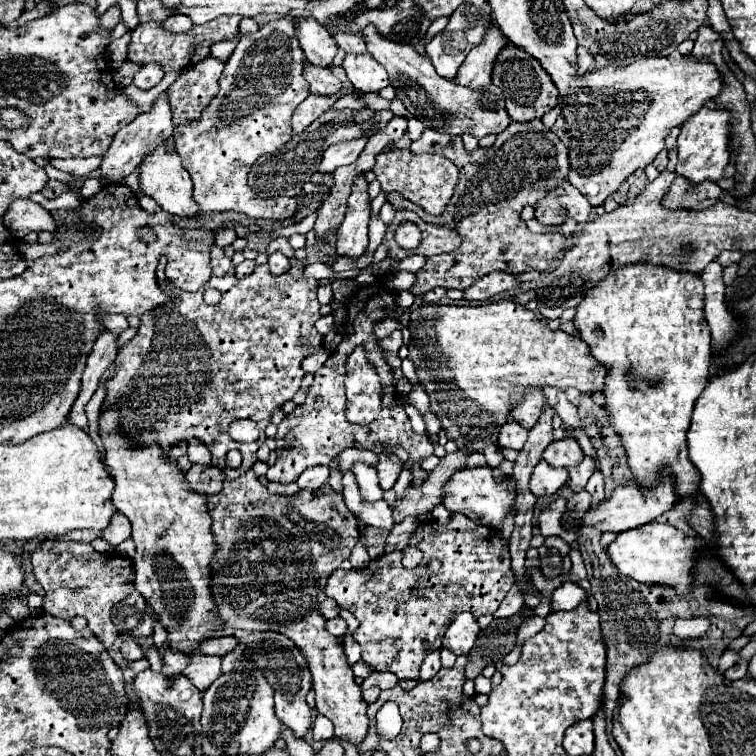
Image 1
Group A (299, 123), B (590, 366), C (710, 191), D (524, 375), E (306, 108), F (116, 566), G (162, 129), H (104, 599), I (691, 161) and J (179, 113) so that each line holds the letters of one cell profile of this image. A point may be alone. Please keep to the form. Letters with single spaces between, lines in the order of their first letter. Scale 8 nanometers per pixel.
A E
B D
C
F H
G
I
J

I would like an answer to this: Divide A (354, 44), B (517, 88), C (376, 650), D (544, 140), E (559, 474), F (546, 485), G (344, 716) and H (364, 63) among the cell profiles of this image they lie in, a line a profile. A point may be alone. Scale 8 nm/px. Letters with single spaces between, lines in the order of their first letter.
A
B
C
D
E F
G
H

